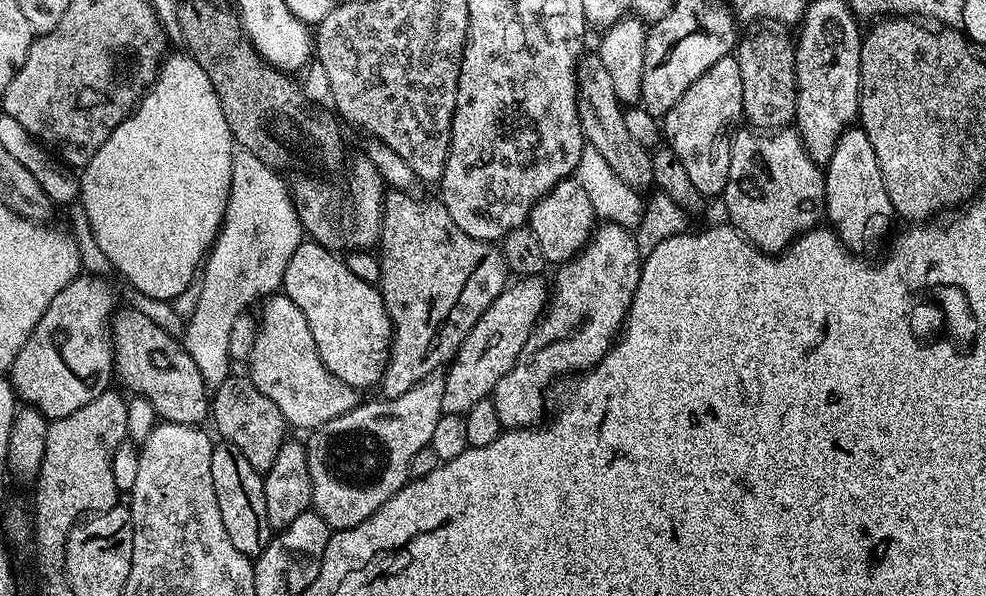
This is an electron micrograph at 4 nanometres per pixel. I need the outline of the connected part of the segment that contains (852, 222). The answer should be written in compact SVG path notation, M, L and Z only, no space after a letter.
M856 126L845 127L836 139L834 155L826 165L826 220L834 226L834 231L849 249L856 250L864 231L871 224L884 224L893 219L890 198L884 192L882 170L876 168L874 146L868 144L863 129Z

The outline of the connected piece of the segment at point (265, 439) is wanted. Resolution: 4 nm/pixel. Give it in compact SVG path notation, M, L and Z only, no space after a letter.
M230 374L214 388L210 396L210 420L216 423L227 443L242 450L246 462L250 462L256 472L263 474L274 466L274 458L278 458L278 450L286 439L286 421L282 410L278 410L278 406L274 406L274 402L270 402L247 375Z

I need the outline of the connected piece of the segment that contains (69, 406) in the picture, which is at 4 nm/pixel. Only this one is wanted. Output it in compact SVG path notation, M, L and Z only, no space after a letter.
M81 274L77 276L75 280L71 280L58 294L54 294L54 302L50 302L46 314L42 314L38 326L34 326L30 338L26 338L22 350L18 350L18 354L12 363L10 379L17 397L19 397L25 405L37 408L42 415L48 417L49 421L53 421L58 418L66 418L66 414L74 414L74 410L82 410L82 406L86 406L86 402L94 402L94 398L98 398L98 394L109 391L111 384L108 383L113 383L114 380L114 337L110 331L110 321L113 319L113 316L112 288L100 276Z

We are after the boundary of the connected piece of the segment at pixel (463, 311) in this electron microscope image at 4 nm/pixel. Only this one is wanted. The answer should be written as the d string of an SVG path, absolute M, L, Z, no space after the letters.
M397 190L389 191L385 195L384 220L380 224L380 238L378 241L378 253L380 252L380 280L378 279L378 287L380 295L384 298L384 305L392 323L392 343L388 350L388 363L384 366L384 375L380 378L378 388L379 391L384 391L383 395L389 400L406 394L406 390L418 386L420 381L428 376L439 373L451 361L457 350L459 350L461 342L467 338L473 326L480 321L481 314L492 305L494 298L498 298L500 293L504 291L506 281L510 276L508 267L504 264L504 255L500 253L500 249L495 243L470 238L470 234L462 234L462 230L458 230L458 226L454 226L454 222L444 208L443 203L427 204L426 201L415 200L412 196L414 195L411 191Z

